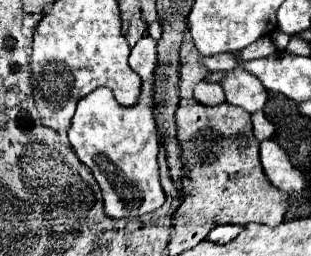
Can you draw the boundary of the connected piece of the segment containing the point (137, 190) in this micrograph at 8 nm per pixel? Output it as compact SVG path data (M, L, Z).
M142 37L130 53L132 69L142 77L142 95L134 107L122 107L112 97L112 91L102 87L94 89L88 97L80 99L68 139L78 159L90 167L94 179L100 185L104 211L112 219L142 217L164 205L164 191L158 177L158 129L154 125L152 89L154 89L154 65L156 65L156 41Z

